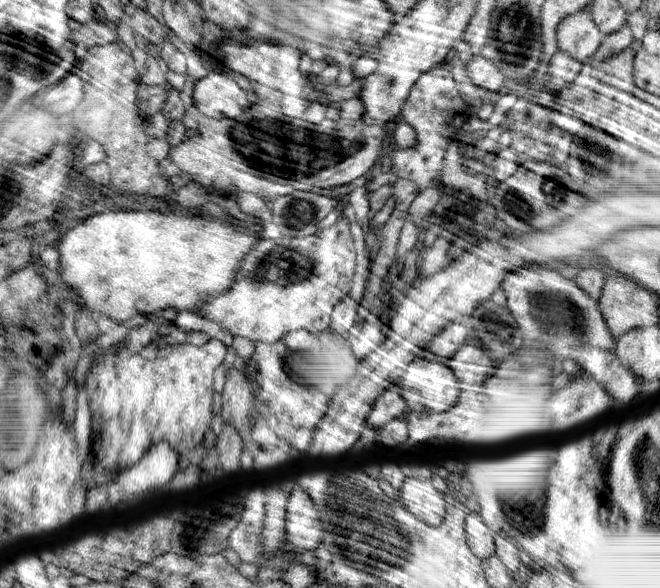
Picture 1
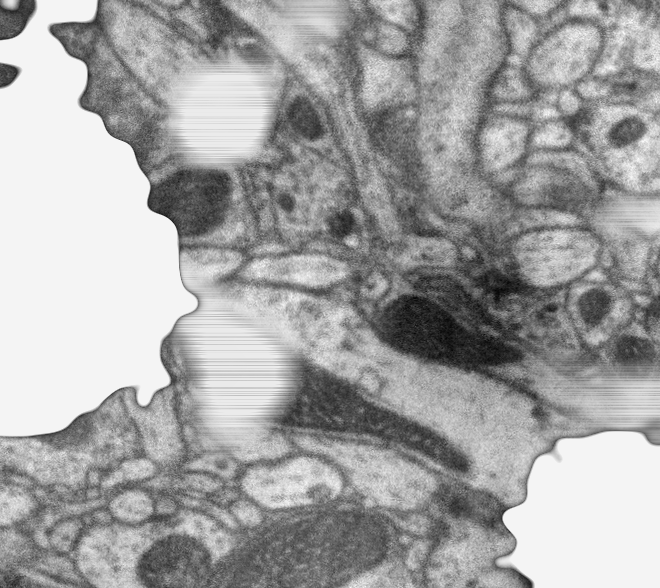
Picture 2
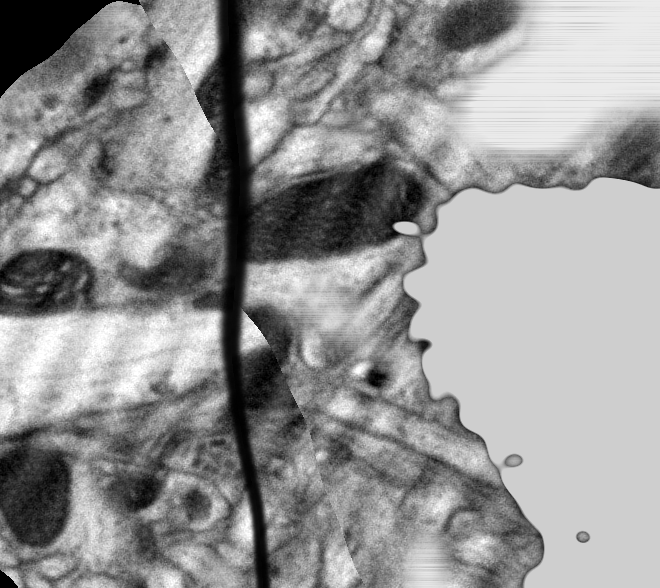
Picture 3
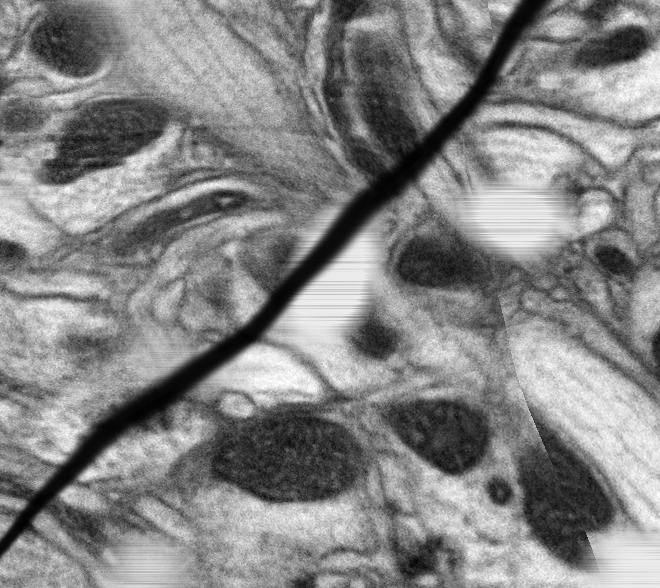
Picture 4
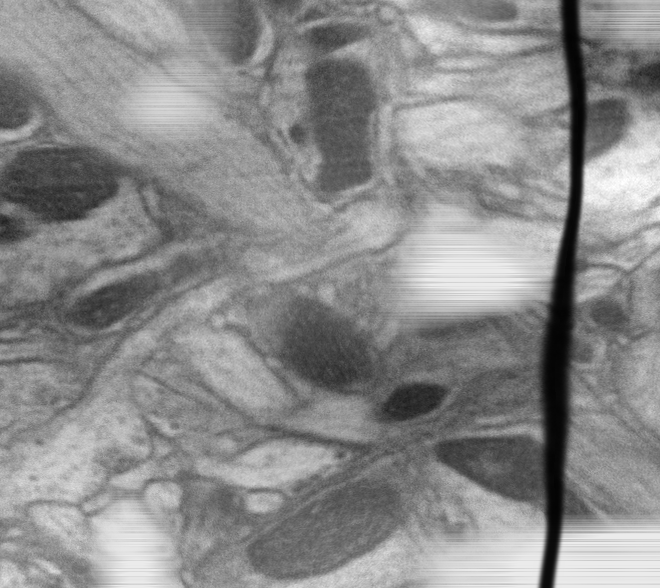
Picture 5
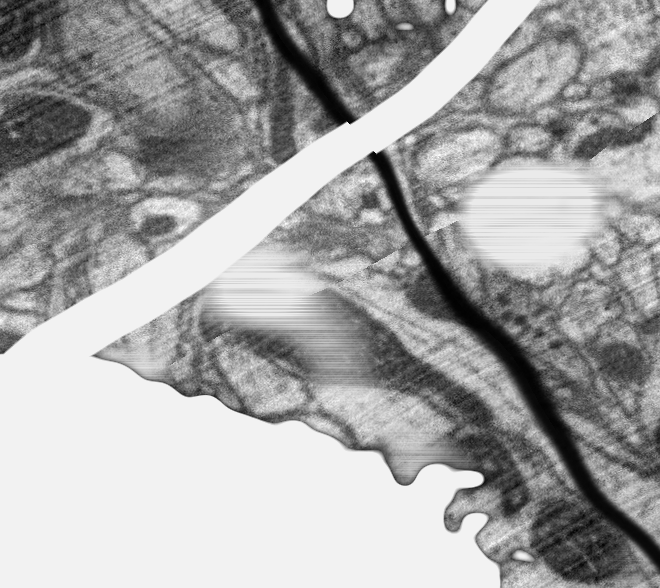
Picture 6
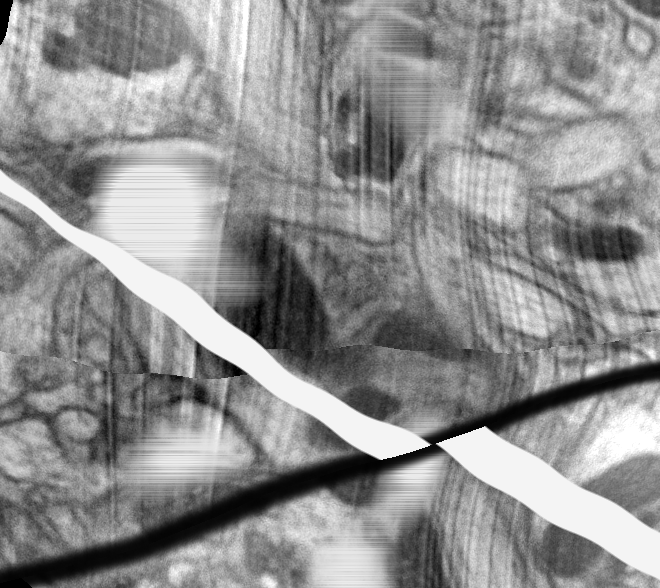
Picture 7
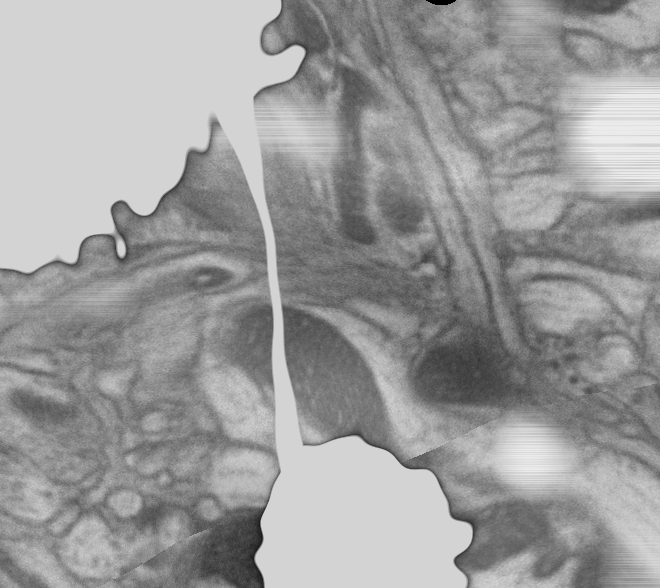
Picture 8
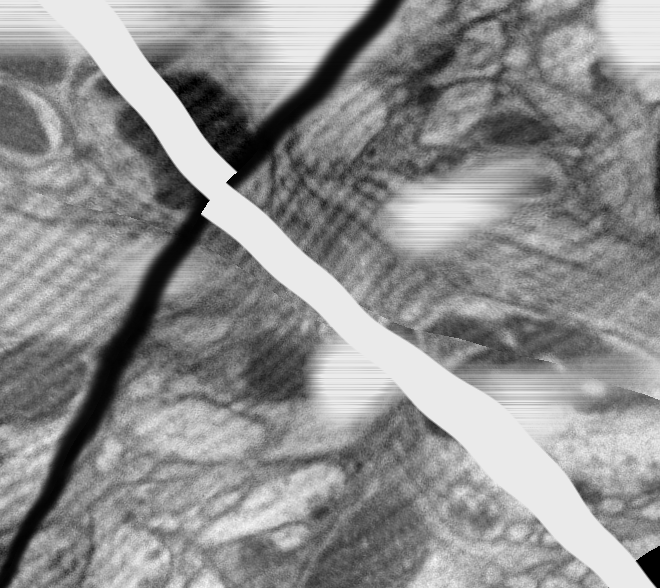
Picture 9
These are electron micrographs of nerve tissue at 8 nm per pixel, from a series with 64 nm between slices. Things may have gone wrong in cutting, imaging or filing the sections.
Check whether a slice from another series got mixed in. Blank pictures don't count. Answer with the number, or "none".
1

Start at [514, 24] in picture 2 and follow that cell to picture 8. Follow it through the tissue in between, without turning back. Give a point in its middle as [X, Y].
[595, 52]

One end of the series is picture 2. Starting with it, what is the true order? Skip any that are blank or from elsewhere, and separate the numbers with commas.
2, 3, 6, 8, 4, 7, 5, 9

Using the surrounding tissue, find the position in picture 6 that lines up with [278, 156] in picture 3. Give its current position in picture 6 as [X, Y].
[295, 407]

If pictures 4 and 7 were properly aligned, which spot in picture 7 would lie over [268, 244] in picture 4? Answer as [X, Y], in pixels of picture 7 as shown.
[219, 224]

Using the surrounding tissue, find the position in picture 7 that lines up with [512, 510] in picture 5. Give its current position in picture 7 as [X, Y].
[330, 507]

